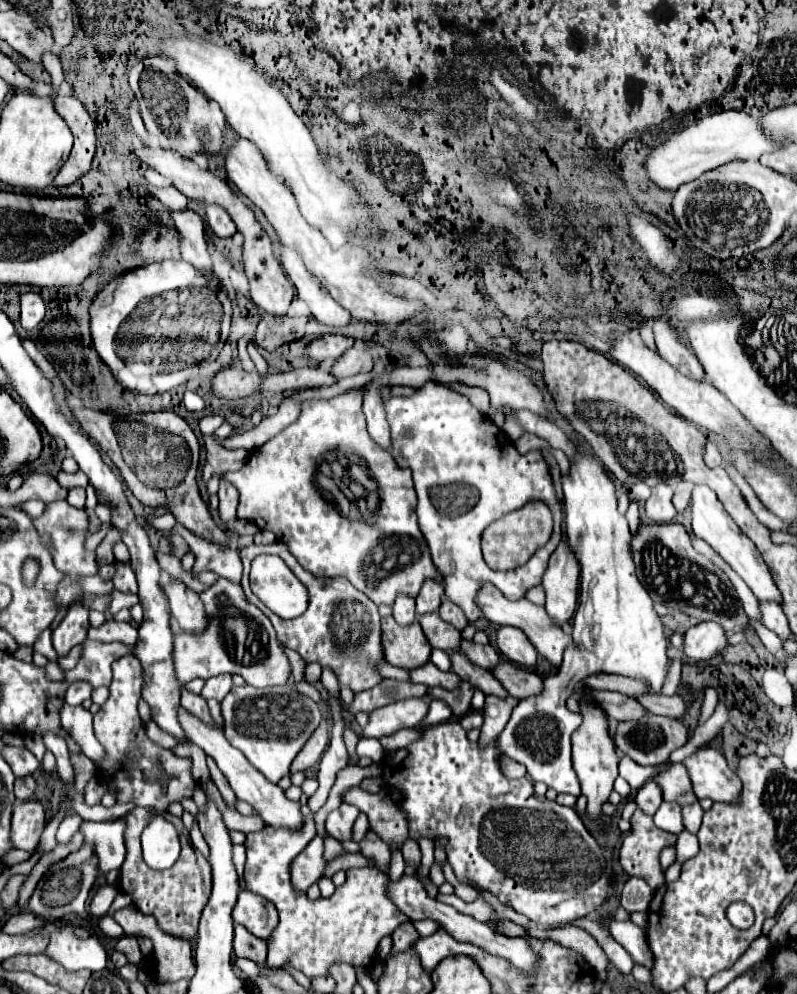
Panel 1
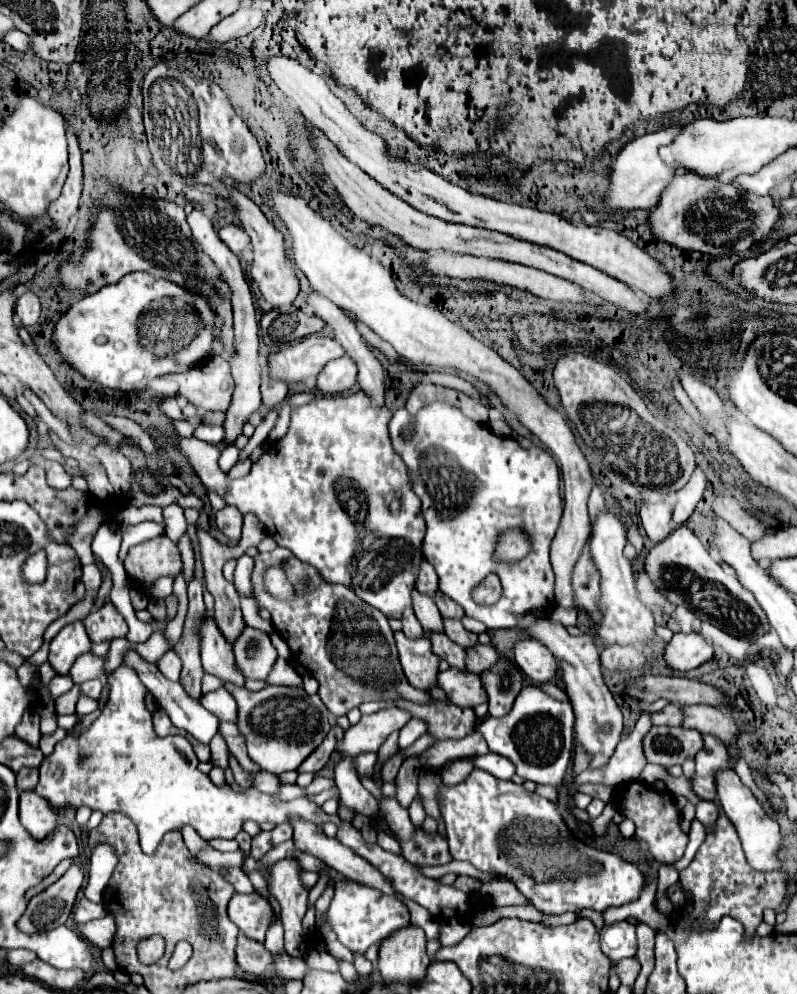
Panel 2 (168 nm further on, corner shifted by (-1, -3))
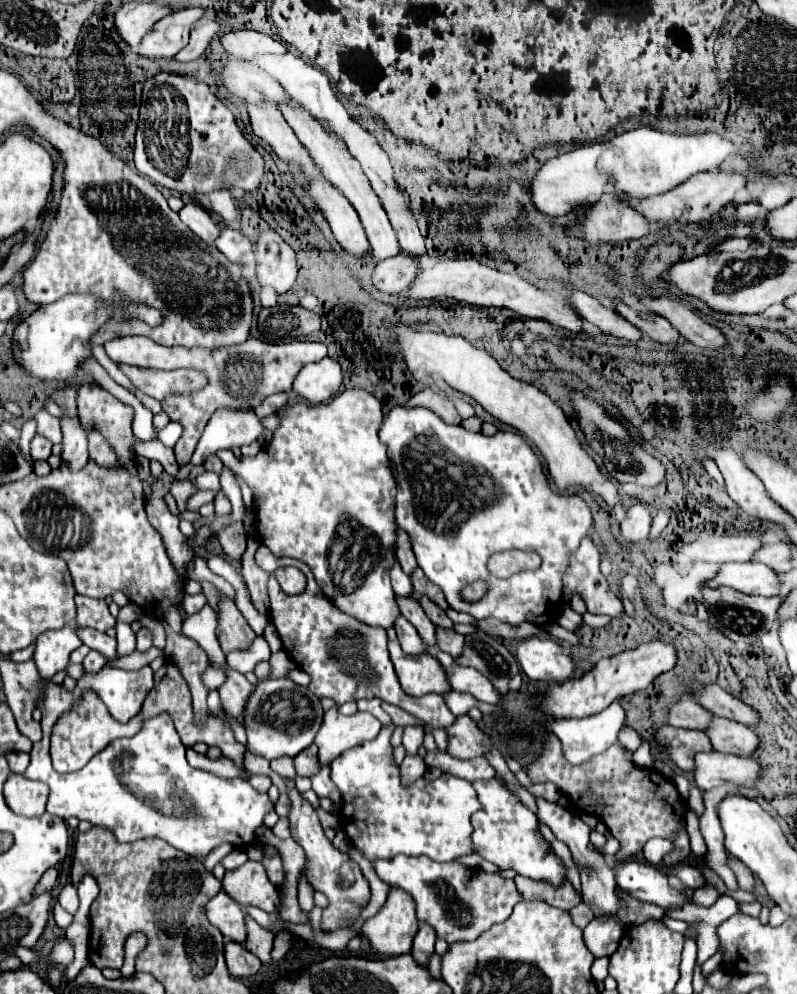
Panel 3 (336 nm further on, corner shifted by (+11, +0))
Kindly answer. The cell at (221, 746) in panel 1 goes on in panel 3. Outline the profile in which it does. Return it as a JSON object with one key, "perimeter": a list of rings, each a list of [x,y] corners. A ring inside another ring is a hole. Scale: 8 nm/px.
{"perimeter":[[[77,629],[79,639],[89,647],[95,649],[97,653],[101,653],[105,659],[113,661],[117,659],[117,641],[113,637],[109,637],[107,633],[101,633],[97,629]]]}

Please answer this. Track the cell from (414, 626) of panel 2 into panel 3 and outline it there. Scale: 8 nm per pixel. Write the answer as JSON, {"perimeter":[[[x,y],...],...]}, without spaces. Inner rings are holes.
{"perimeter":[[[403,615],[397,617],[397,621],[395,621],[395,631],[397,631],[399,643],[401,643],[401,647],[403,647],[405,653],[409,653],[409,655],[419,655],[419,653],[427,651],[425,643],[423,643],[421,637],[417,635],[417,629],[415,629]]]}

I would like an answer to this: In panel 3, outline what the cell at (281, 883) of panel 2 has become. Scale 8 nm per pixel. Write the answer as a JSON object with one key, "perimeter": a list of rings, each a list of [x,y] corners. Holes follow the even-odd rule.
{"perimeter":[[[247,861],[245,865],[225,873],[223,887],[241,907],[255,905],[271,915],[279,915],[281,909],[281,889],[267,879],[265,867],[257,861]]]}

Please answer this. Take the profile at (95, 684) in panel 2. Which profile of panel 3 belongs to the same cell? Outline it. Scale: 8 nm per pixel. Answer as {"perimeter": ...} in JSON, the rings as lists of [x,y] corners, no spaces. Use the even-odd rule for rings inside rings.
{"perimeter":[[[91,651],[91,653],[85,657],[85,661],[83,661],[85,673],[97,673],[103,665],[105,665],[105,657],[103,657],[103,655],[97,655],[95,651]]]}

